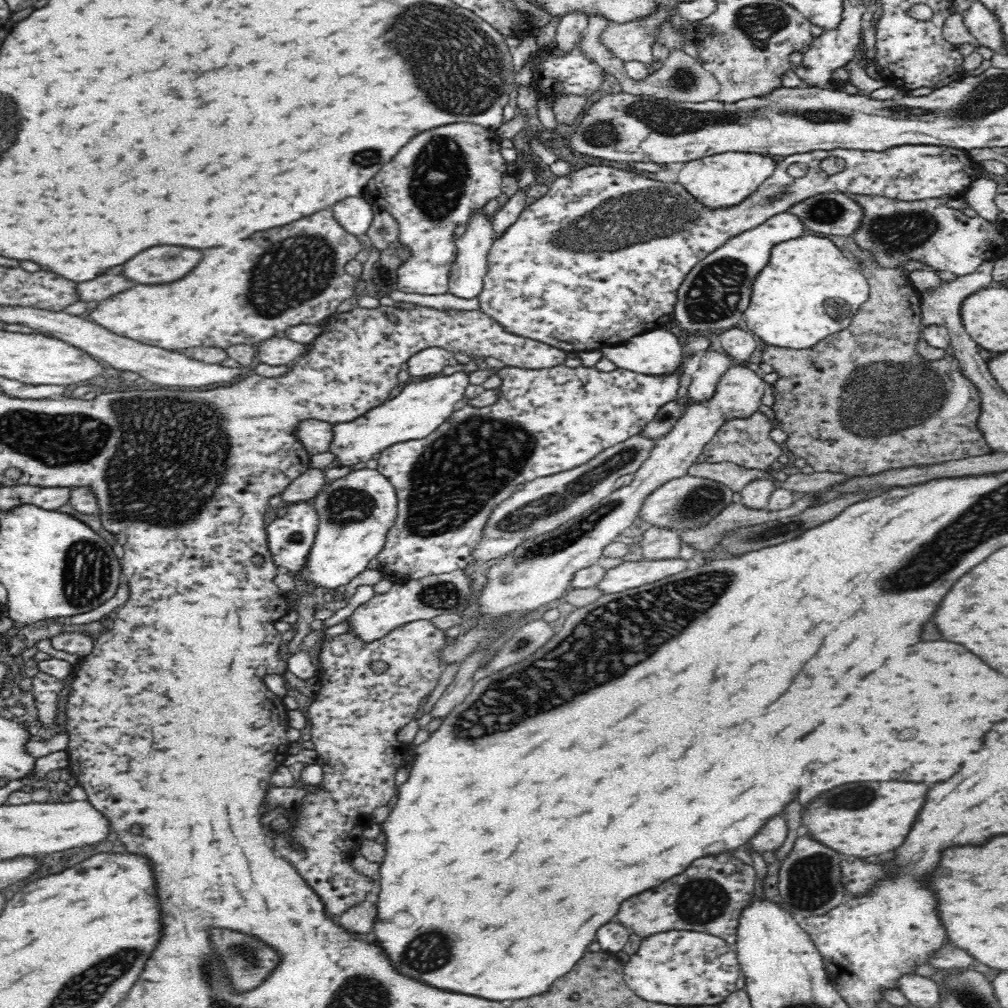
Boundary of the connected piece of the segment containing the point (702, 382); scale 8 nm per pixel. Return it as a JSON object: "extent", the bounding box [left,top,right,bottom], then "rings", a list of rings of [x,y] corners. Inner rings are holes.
{"extent":[687,350,734,402],"rings":[[[706,350],[700,357],[699,367],[691,376],[687,396],[694,402],[709,401],[717,389],[720,377],[734,365],[726,353]]]}

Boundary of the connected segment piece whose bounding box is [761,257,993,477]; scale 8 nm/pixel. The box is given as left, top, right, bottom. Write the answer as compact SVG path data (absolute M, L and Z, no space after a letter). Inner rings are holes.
M872 257L863 260L859 266L859 270L868 281L871 296L853 316L848 328L845 328L842 332L835 332L834 335L830 335L828 340L821 340L815 347L809 349L794 350L791 348L785 349L765 345L762 351L761 362L770 364L773 370L779 375L777 381L773 384L775 402L772 408L776 418L782 421L782 424L778 425L779 429L787 433L787 439L785 441L787 448L800 459L804 458L814 470L820 472L843 472L844 474L856 477L869 477L870 475L877 475L878 473L886 471L895 471L901 468L942 464L943 462L950 462L951 460L962 460L968 457L992 453L993 450L988 446L983 432L979 429L978 422L982 404L978 387L963 375L959 362L954 355L946 354L944 358L930 362L918 354L916 343L922 338L922 334L920 334L920 320L922 318L921 296L918 294L918 290L912 286L910 279L904 277L899 270L895 270L894 268L881 268Z

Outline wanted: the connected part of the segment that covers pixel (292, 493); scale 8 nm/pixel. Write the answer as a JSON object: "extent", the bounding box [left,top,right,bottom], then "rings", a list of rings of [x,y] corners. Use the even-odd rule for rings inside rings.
{"extent":[281,467,326,503],"rings":[[[310,467],[301,474],[281,494],[281,498],[292,503],[306,502],[315,496],[326,486],[324,469]]]}

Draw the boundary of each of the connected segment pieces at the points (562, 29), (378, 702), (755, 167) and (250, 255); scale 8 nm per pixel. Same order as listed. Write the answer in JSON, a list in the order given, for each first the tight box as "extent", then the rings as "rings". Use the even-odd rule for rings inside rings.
[{"extent":[535,13,589,57],"rings":[[[570,13],[558,22],[556,36],[552,43],[537,48],[535,56],[559,57],[568,54],[582,40],[589,20],[582,13]]]},{"extent":[268,620,448,920],"rings":[[[418,620],[374,641],[362,641],[360,635],[349,631],[336,636],[326,636],[320,642],[316,677],[322,684],[322,688],[315,694],[308,708],[308,720],[312,724],[311,741],[318,753],[316,762],[323,768],[323,779],[314,790],[305,794],[299,805],[286,810],[289,824],[292,824],[290,830],[286,834],[270,832],[268,836],[274,840],[272,848],[276,848],[276,852],[280,852],[284,858],[288,858],[294,864],[298,874],[320,897],[320,902],[325,904],[324,913],[330,919],[336,920],[349,908],[366,901],[368,892],[374,889],[374,880],[368,875],[362,875],[358,868],[356,871],[355,864],[352,866],[353,860],[334,860],[340,856],[352,856],[359,852],[359,845],[344,846],[346,842],[338,842],[338,840],[364,838],[360,836],[362,830],[354,830],[354,828],[373,824],[374,809],[388,804],[390,798],[396,794],[396,772],[404,764],[408,766],[408,760],[406,760],[408,748],[400,748],[405,744],[398,742],[396,734],[420,710],[420,701],[428,697],[438,686],[438,680],[443,672],[441,654],[448,646],[448,640],[448,635],[440,632],[431,621]],[[374,662],[386,662],[388,668],[376,674],[370,668]],[[292,842],[300,844],[298,850],[292,848]]]},{"extent":[677,152,778,209],"rings":[[[724,152],[697,162],[677,166],[678,183],[701,205],[708,209],[736,208],[748,200],[763,182],[772,176],[778,163],[770,156],[746,152]]]},{"extent":[91,210,363,352],"rings":[[[322,210],[304,220],[296,220],[296,224],[258,232],[256,236],[242,240],[240,248],[202,250],[204,258],[196,270],[188,274],[188,278],[166,286],[136,284],[130,290],[120,291],[97,303],[91,317],[118,336],[169,351],[182,352],[182,348],[201,346],[224,349],[237,344],[258,344],[286,331],[288,327],[316,325],[320,320],[334,316],[336,308],[354,296],[356,279],[346,273],[345,267],[363,247],[356,235],[340,226],[330,210]]]}]

